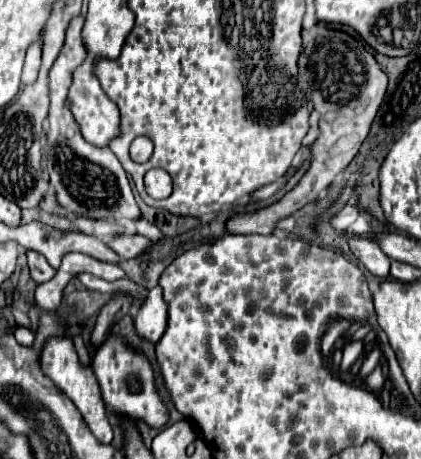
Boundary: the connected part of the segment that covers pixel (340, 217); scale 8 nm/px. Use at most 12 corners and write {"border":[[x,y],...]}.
{"border":[[341,210],[331,218],[335,230],[349,228],[359,212]]}

